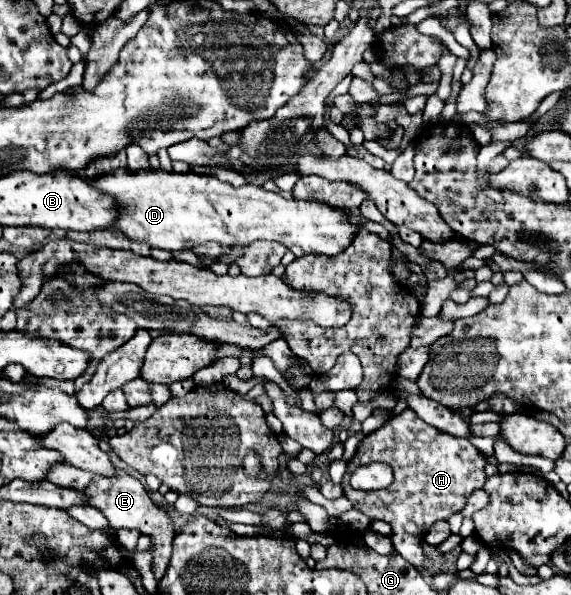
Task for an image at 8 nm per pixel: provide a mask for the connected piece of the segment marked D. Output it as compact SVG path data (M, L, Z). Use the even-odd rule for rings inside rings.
M115 171L89 183L99 191L117 197L123 207L111 229L123 231L131 241L149 243L151 247L169 251L193 249L207 241L231 247L267 239L283 243L295 257L309 253L333 257L347 249L361 229L359 223L349 221L349 211L339 211L319 201L301 201L295 197L285 199L283 195L269 193L257 185L233 187L213 175L199 175L195 171Z

